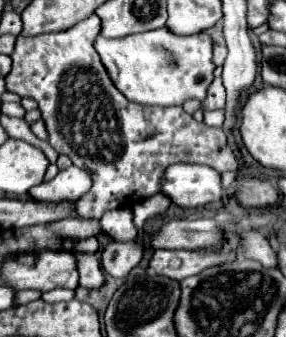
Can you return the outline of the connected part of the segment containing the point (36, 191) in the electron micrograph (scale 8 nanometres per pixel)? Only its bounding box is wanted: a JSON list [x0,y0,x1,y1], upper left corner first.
[30,166,92,204]

